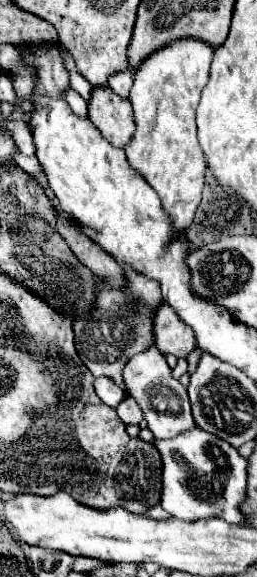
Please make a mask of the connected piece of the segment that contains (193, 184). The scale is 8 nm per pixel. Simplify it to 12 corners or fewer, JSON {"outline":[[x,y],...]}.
{"outline":[[175,41],[135,73],[129,165],[181,235],[205,181],[195,109],[213,49]]}

